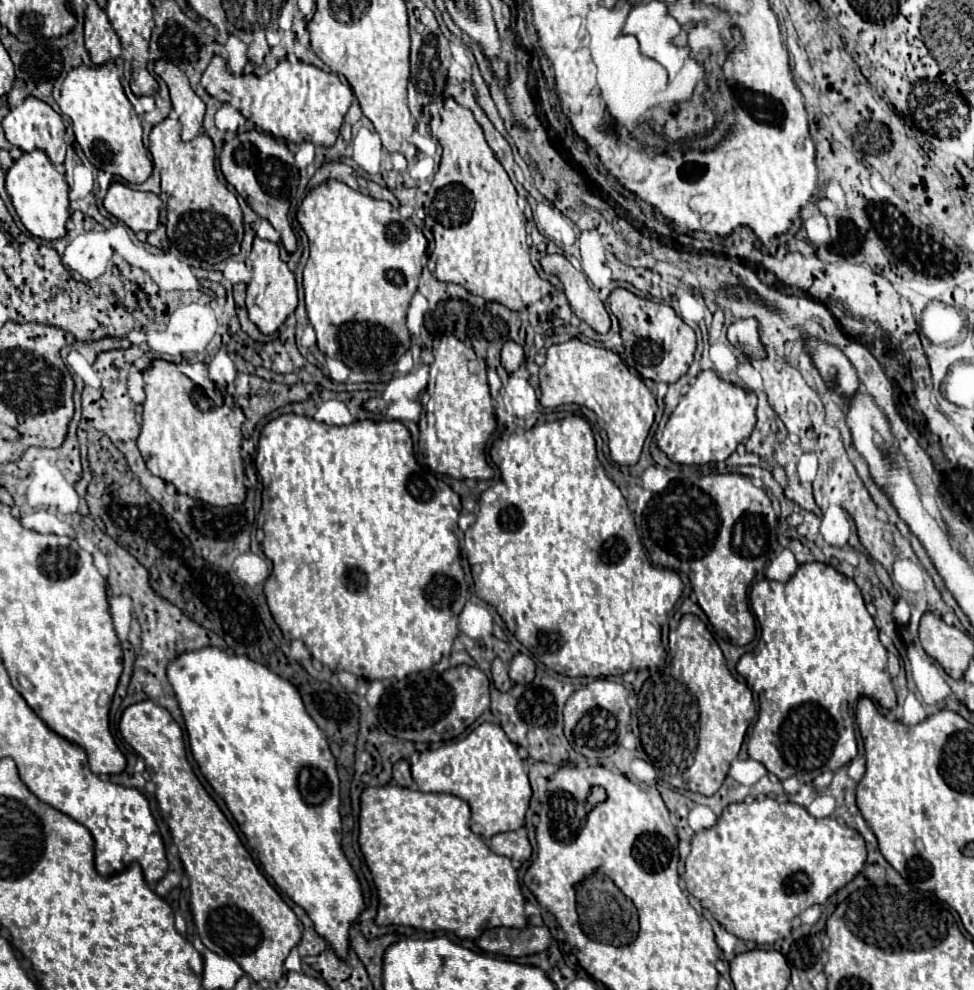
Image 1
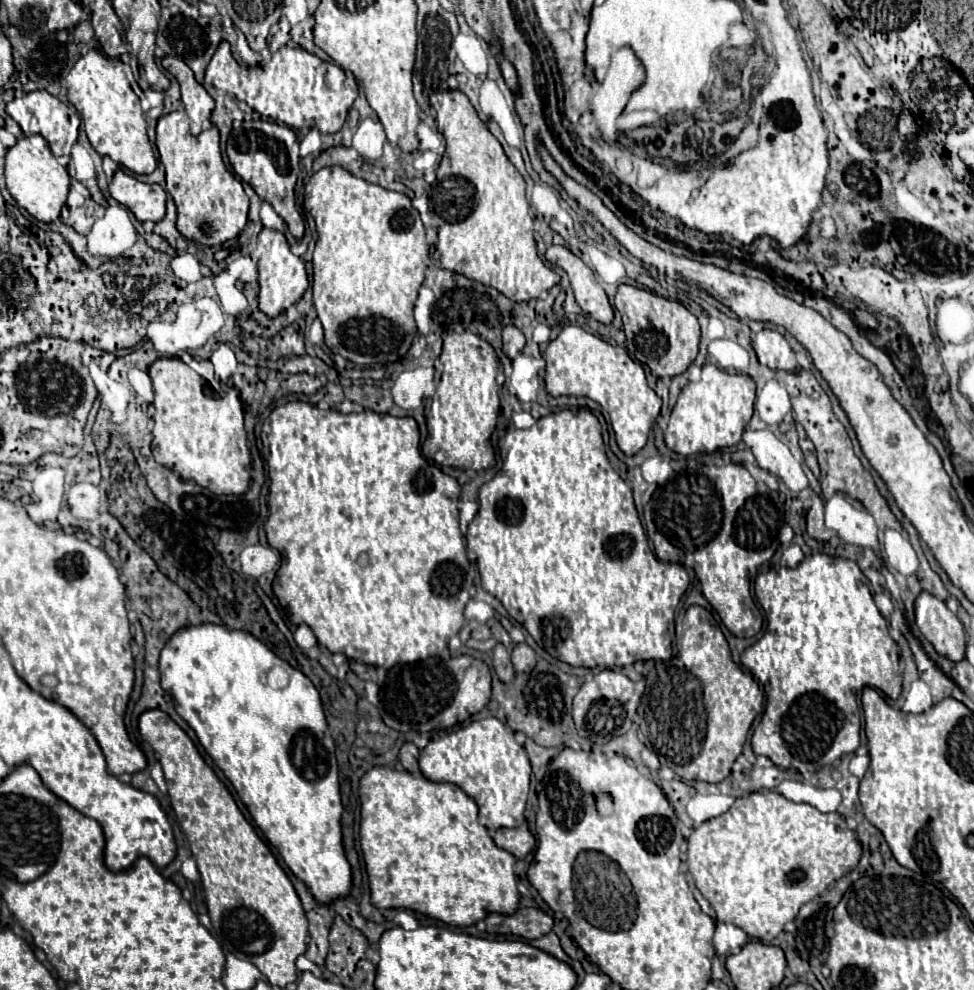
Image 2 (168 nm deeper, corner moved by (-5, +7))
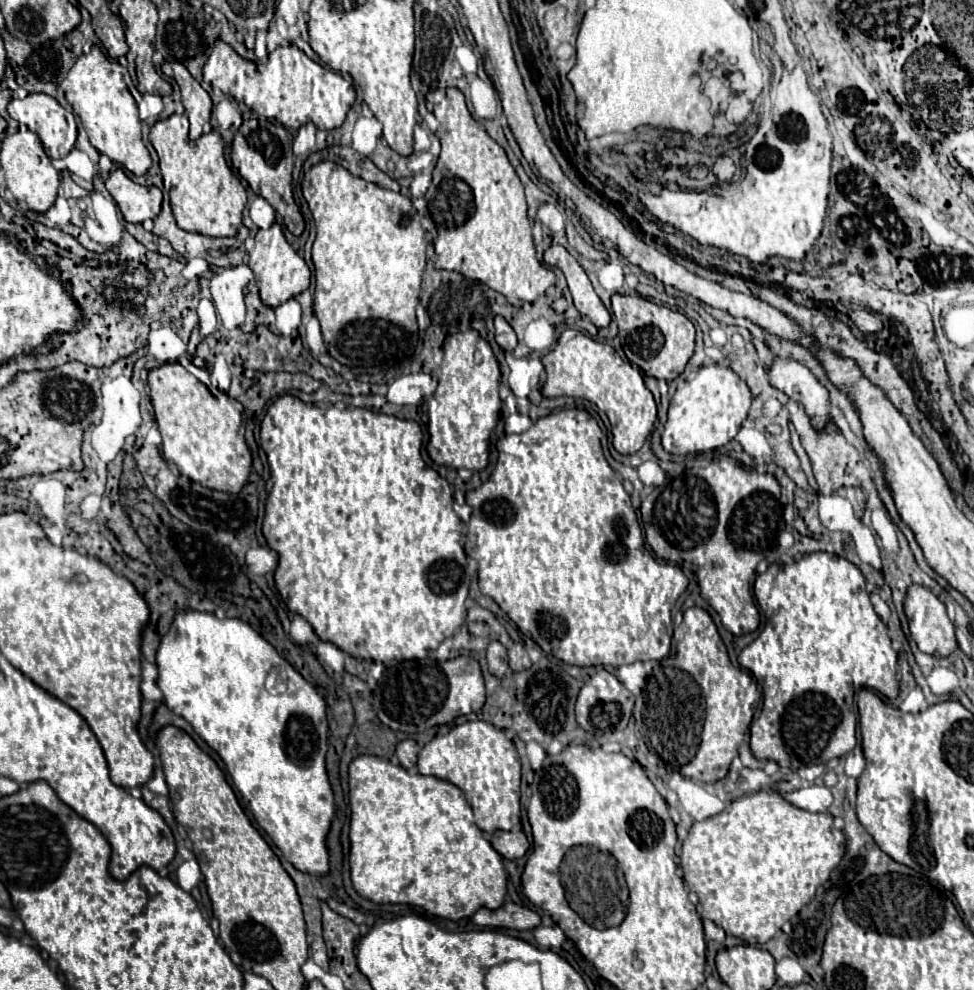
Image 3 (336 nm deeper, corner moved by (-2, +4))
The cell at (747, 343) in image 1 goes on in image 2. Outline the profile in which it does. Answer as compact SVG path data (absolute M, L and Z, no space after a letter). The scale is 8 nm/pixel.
M776 330L758 332L754 338L754 350L758 354L758 360L770 370L784 370L790 374L796 374L800 370L794 350Z

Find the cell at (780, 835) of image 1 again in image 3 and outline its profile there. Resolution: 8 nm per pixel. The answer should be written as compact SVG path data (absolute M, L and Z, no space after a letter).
M759 791L729 803L729 807L715 817L693 823L683 843L681 867L689 891L699 897L699 905L707 919L749 945L763 945L813 899L817 887L829 879L829 873L839 865L843 853L845 833L841 829L835 833L833 815L809 813L793 807L777 793Z

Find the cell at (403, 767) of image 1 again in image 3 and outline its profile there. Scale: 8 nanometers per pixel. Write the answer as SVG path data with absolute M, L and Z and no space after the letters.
M405 739L397 745L397 759L407 771L415 771L417 753L419 753L419 745L413 739Z

